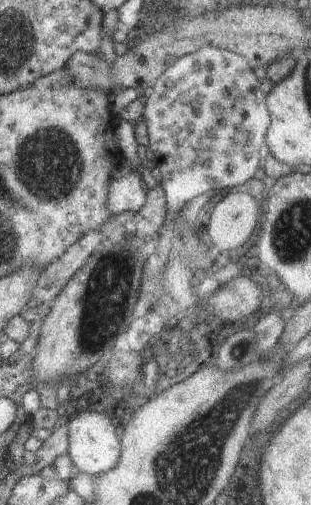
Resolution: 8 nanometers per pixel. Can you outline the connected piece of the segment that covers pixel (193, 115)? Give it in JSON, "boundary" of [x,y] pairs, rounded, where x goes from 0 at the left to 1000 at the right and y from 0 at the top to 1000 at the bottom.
{"boundary":[[[678,91],[611,109],[569,111],[498,158],[489,176],[460,188],[457,230],[473,250],[479,291],[508,311],[498,327],[521,341],[514,366],[534,384],[547,438],[559,438],[569,422],[608,408],[621,392],[666,378],[733,376],[807,358],[839,335],[833,301],[871,242],[836,164],[785,111]]]}

